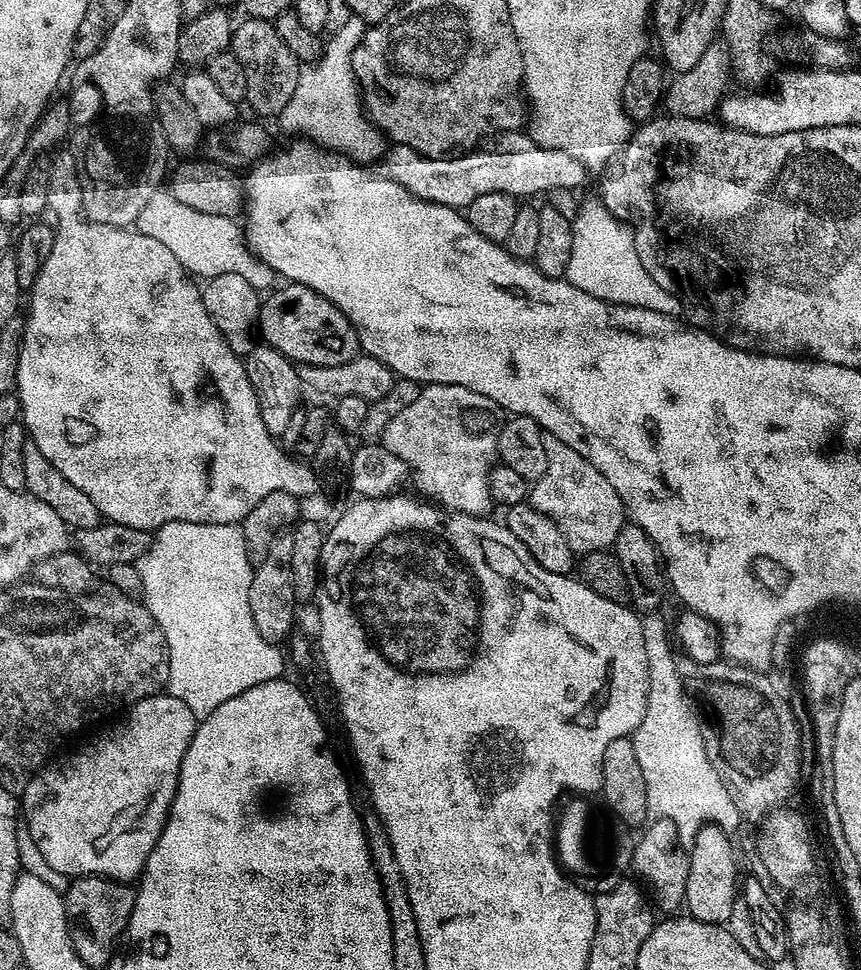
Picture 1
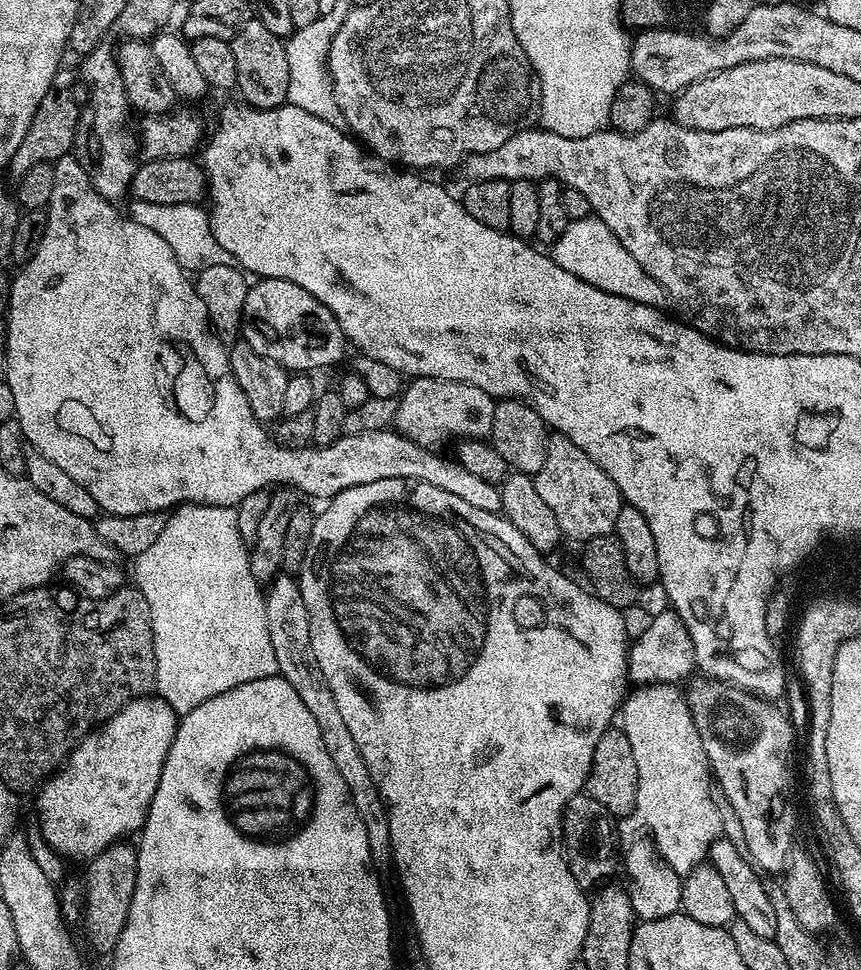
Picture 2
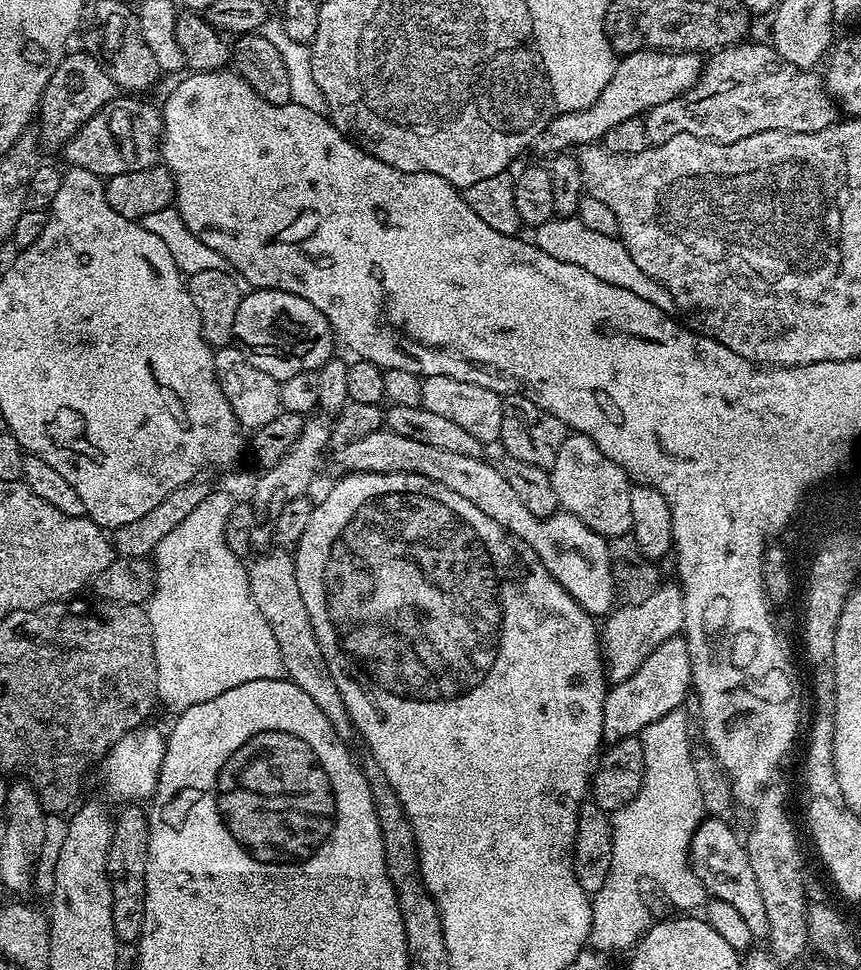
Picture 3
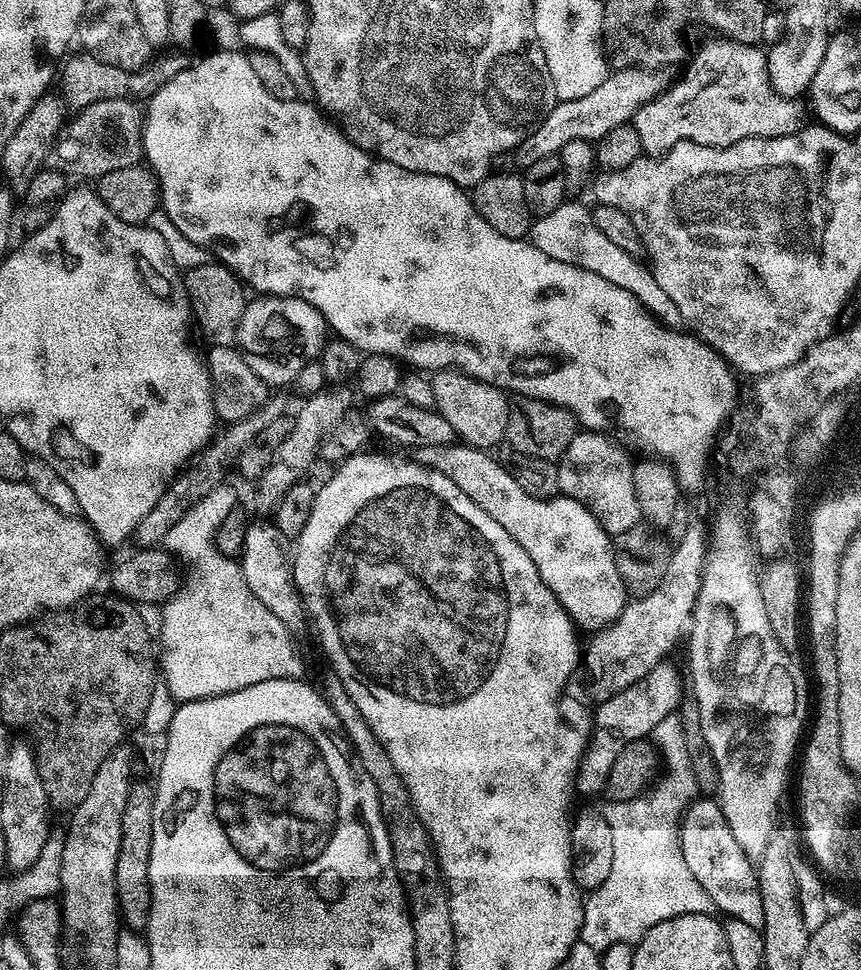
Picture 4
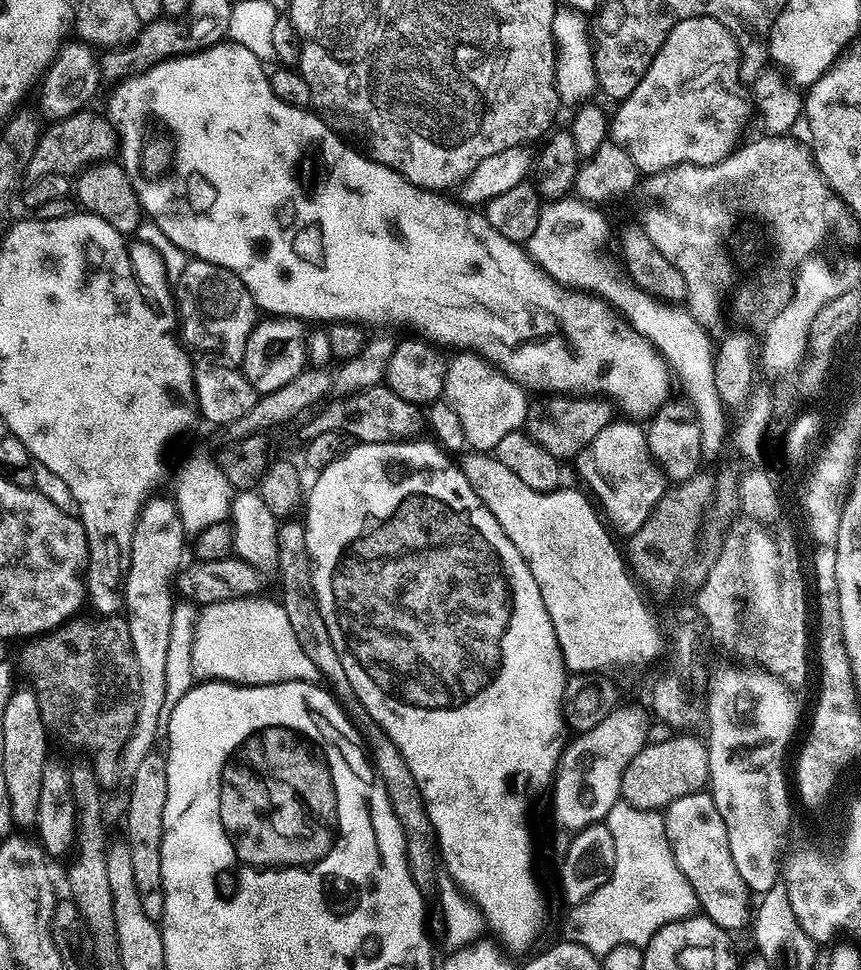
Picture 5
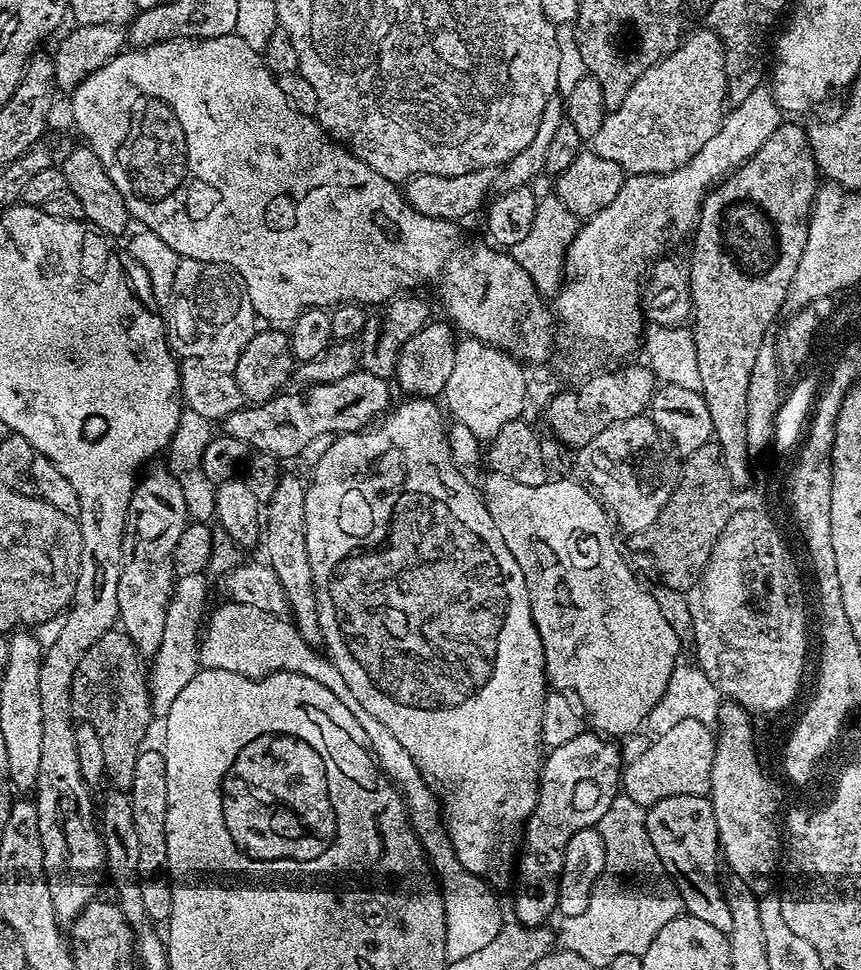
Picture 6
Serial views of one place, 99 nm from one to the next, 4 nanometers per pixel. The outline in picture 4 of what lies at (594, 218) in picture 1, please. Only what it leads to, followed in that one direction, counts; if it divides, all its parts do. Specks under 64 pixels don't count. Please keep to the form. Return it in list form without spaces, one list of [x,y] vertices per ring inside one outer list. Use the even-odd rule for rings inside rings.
[[[566,202],[558,206],[558,210],[550,210],[550,214],[545,216],[537,215],[532,222],[530,242],[542,250],[542,254],[550,254],[558,262],[566,262],[570,266],[578,266],[582,270],[590,270],[593,274],[598,274],[601,278],[606,278],[606,282],[614,282],[614,286],[622,286],[622,290],[634,294],[638,302],[647,312],[651,312],[661,324],[665,326],[676,326],[681,323],[678,314],[678,306],[670,302],[670,297],[662,286],[654,279],[651,271],[644,268],[639,259],[631,256],[619,246],[614,246],[610,239],[602,230],[595,225],[592,212],[584,209],[580,204]]]

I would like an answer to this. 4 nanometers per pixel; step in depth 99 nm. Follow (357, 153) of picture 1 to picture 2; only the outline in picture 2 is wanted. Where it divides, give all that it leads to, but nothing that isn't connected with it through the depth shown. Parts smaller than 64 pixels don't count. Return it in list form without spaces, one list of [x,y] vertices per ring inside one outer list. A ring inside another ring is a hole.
[[[332,14],[321,15],[319,20],[310,22],[310,26],[297,28],[287,37],[284,49],[286,60],[290,62],[290,90],[288,103],[322,118],[334,125],[341,123],[338,102],[332,93],[332,80],[328,76],[328,51],[330,42],[340,29],[341,21]]]

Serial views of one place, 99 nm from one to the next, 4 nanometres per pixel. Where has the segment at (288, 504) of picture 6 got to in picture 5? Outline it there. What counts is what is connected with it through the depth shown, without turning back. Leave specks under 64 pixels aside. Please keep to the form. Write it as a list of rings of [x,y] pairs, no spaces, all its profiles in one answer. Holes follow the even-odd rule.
[[[285,521],[277,527],[279,534],[279,566],[276,576],[280,578],[280,588],[282,590],[280,603],[286,610],[286,618],[289,619],[290,626],[293,627],[294,638],[297,639],[298,646],[305,651],[306,658],[310,659],[314,666],[318,668],[321,679],[325,682],[332,696],[339,702],[340,708],[347,714],[349,725],[361,737],[366,737],[368,726],[374,722],[374,718],[370,717],[365,706],[362,705],[357,694],[354,693],[354,688],[350,685],[350,678],[347,677],[346,670],[343,669],[342,660],[339,658],[336,649],[334,649],[329,627],[326,626],[325,619],[322,618],[321,611],[318,610],[304,525],[299,521],[294,521]]]

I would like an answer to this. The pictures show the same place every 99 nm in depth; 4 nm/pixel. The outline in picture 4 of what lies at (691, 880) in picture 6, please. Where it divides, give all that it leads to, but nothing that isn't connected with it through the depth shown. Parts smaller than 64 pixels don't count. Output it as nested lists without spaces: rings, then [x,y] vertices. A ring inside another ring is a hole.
[[[697,798],[684,809],[684,816],[680,820],[680,845],[690,874],[694,874],[694,878],[698,878],[698,886],[710,894],[713,909],[717,913],[725,912],[725,917],[763,929],[764,911],[757,869],[738,846],[726,822],[726,814],[722,814],[715,799]]]

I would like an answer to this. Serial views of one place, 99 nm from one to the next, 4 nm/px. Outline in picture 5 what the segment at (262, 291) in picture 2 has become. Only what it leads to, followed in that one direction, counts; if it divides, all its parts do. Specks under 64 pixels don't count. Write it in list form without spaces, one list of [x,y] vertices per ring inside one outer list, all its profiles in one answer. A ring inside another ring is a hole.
[[[273,316],[261,319],[246,338],[242,361],[244,376],[258,394],[273,392],[303,372],[308,359],[308,332],[305,321],[295,316]]]

